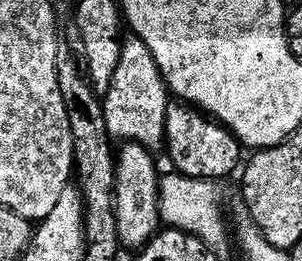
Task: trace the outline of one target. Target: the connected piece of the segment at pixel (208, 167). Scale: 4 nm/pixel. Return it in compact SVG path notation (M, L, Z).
M179 100L169 101L166 108L162 150L168 153L175 173L207 182L216 182L227 174L235 175L242 162L240 141L221 122L198 107Z

